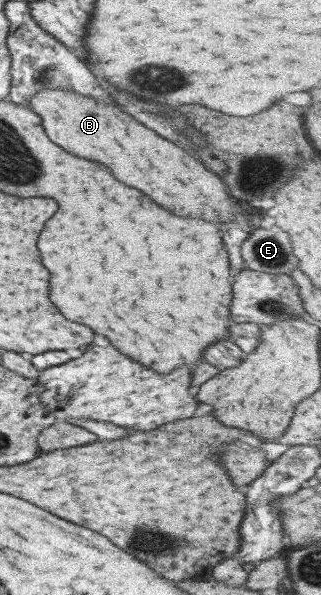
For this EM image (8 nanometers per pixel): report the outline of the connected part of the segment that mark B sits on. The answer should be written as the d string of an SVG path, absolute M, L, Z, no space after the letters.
M43 87L30 97L27 107L40 117L44 134L53 143L75 157L105 165L117 181L143 191L159 207L181 213L183 203L183 215L179 217L205 215L209 223L225 223L225 219L233 217L243 221L237 215L237 207L229 201L225 183L217 175L207 171L201 161L195 161L191 153L155 134L117 105L66 89Z

